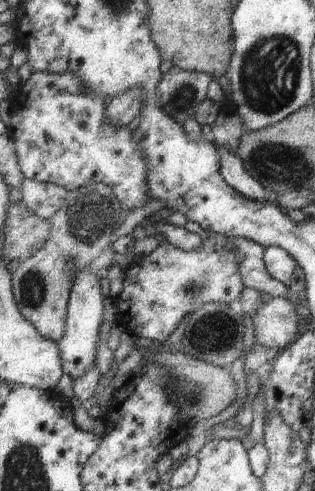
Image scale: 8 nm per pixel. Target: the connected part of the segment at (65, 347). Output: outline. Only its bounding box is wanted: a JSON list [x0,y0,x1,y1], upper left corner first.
[58,268,103,381]

